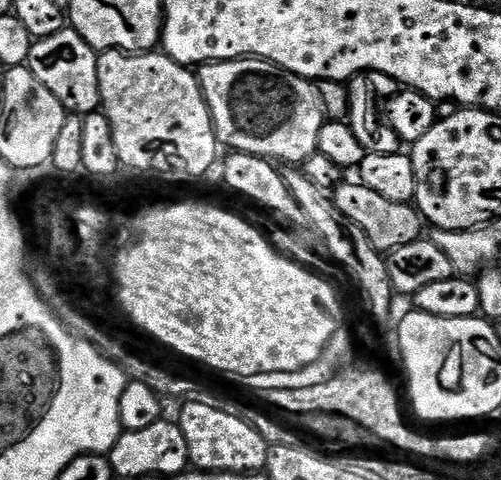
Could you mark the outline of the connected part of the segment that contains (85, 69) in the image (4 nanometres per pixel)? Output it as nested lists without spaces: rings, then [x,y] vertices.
[[[67,25],[60,33],[52,33],[52,37],[34,40],[28,66],[36,81],[40,81],[40,85],[44,85],[44,89],[64,105],[67,113],[85,117],[102,105],[98,56],[99,52]]]

